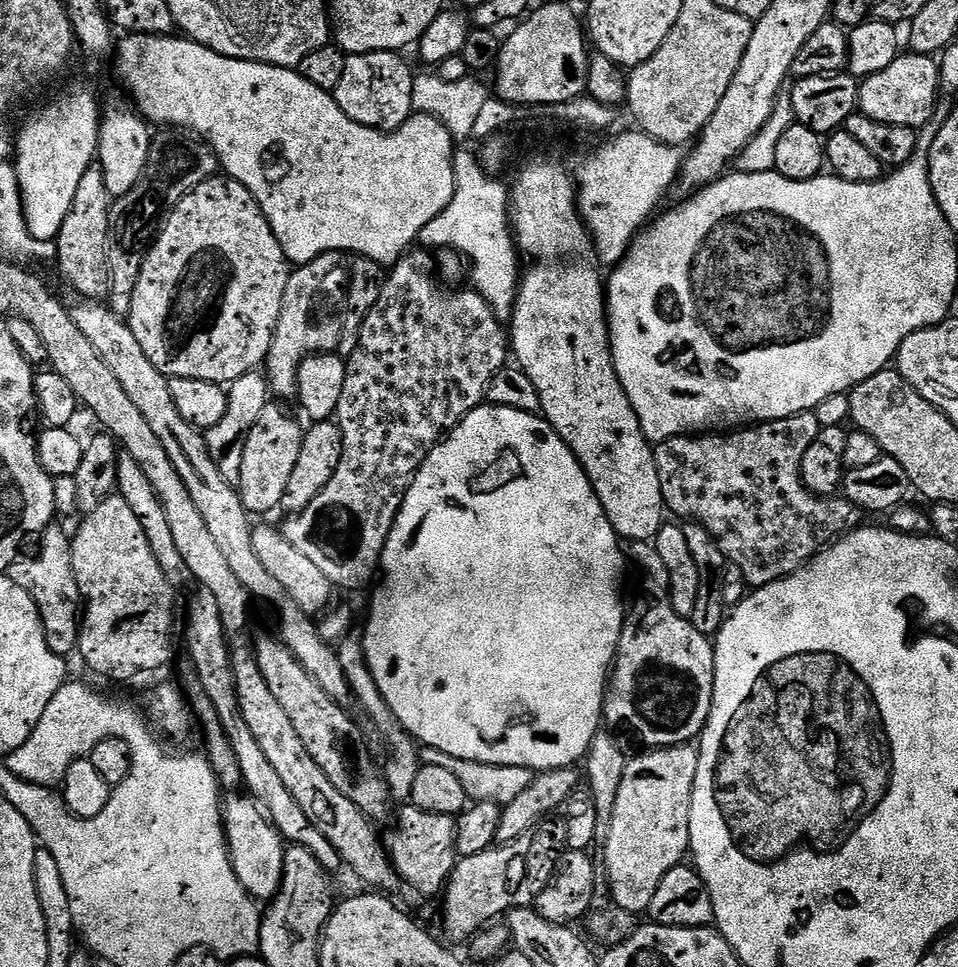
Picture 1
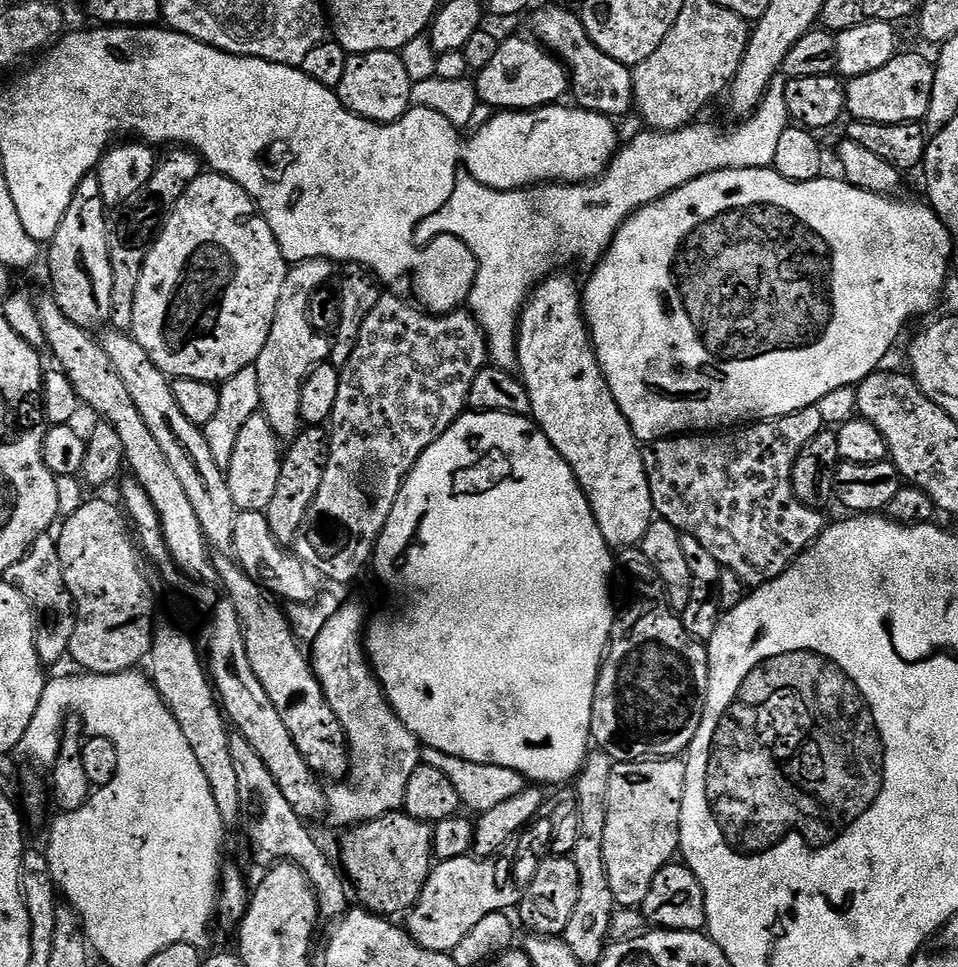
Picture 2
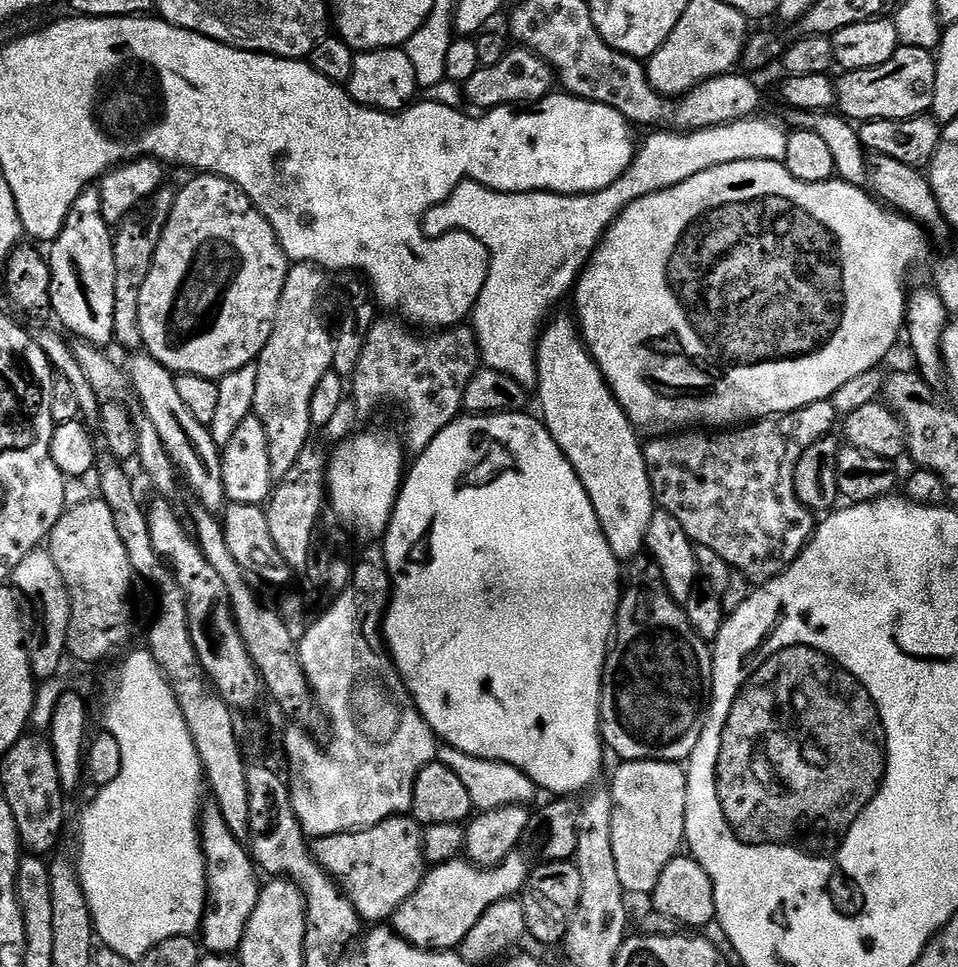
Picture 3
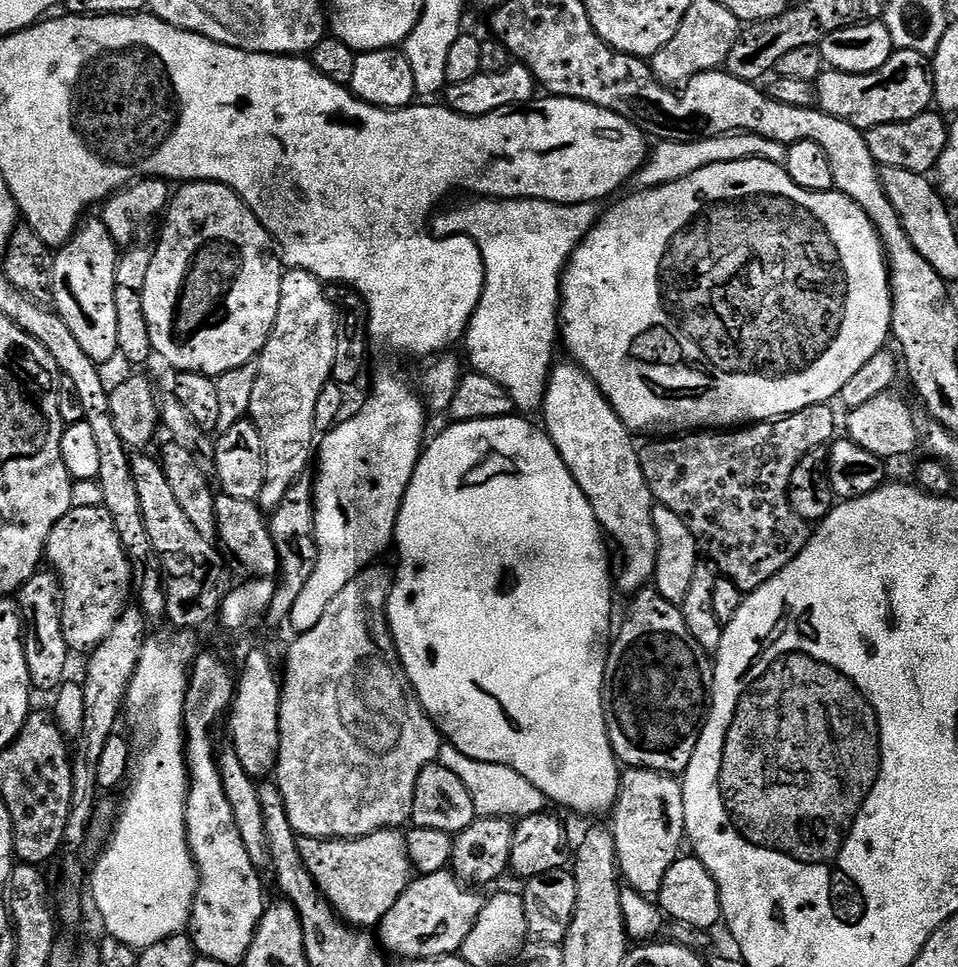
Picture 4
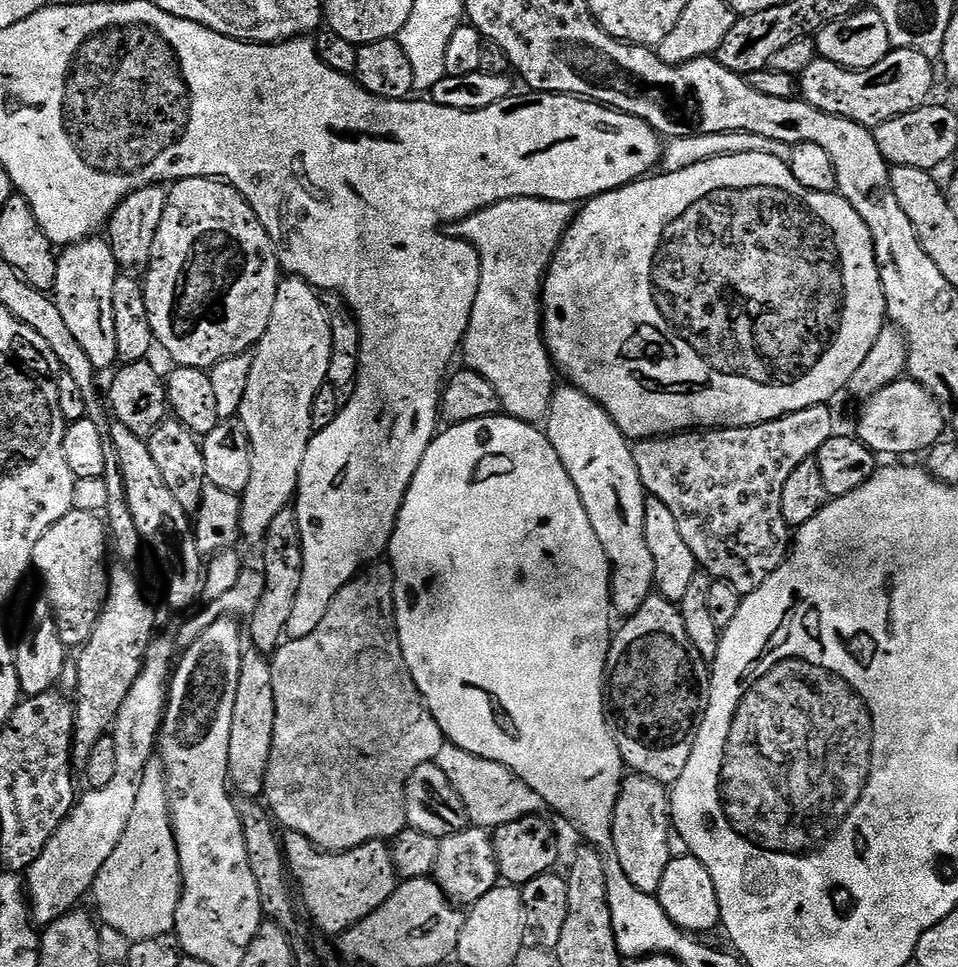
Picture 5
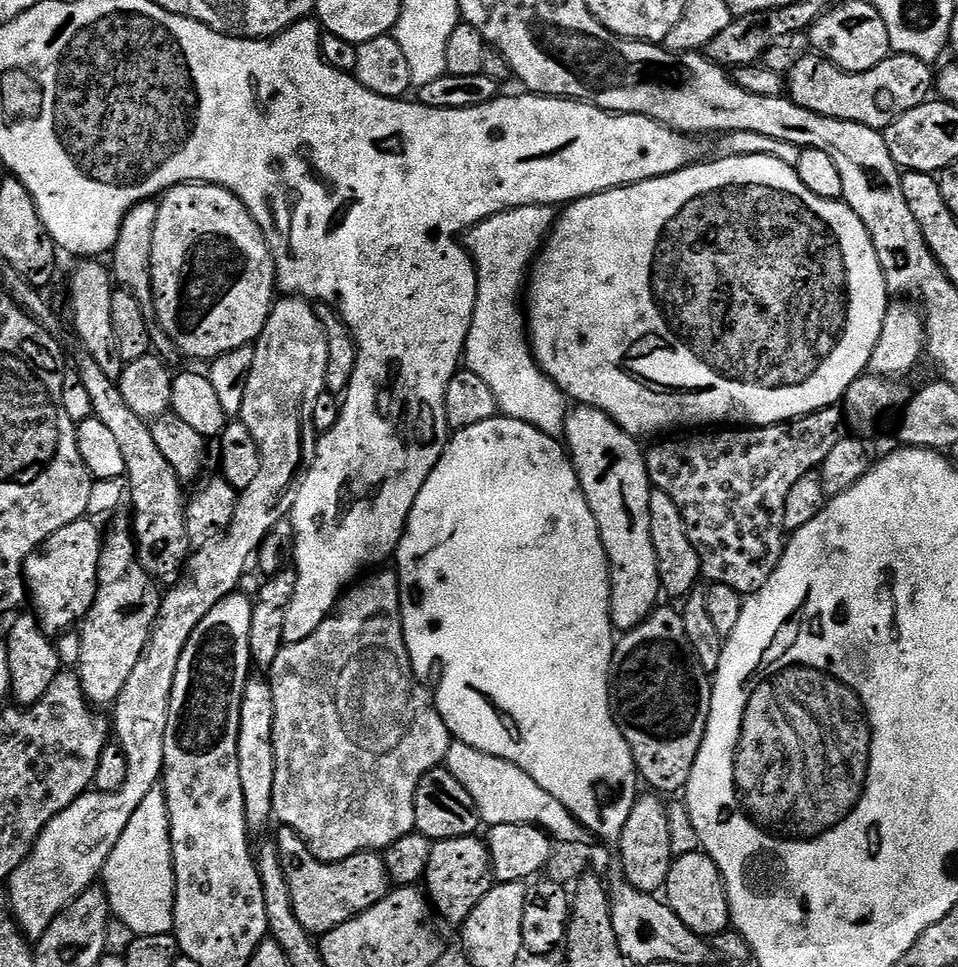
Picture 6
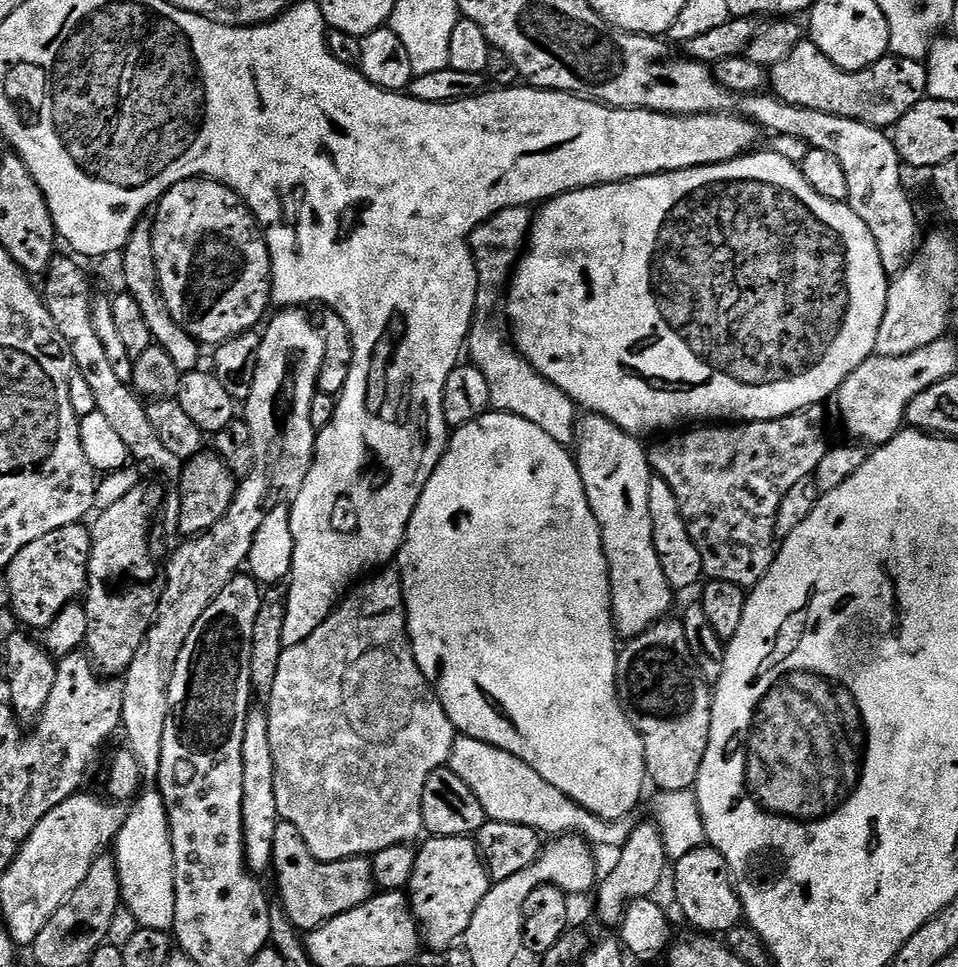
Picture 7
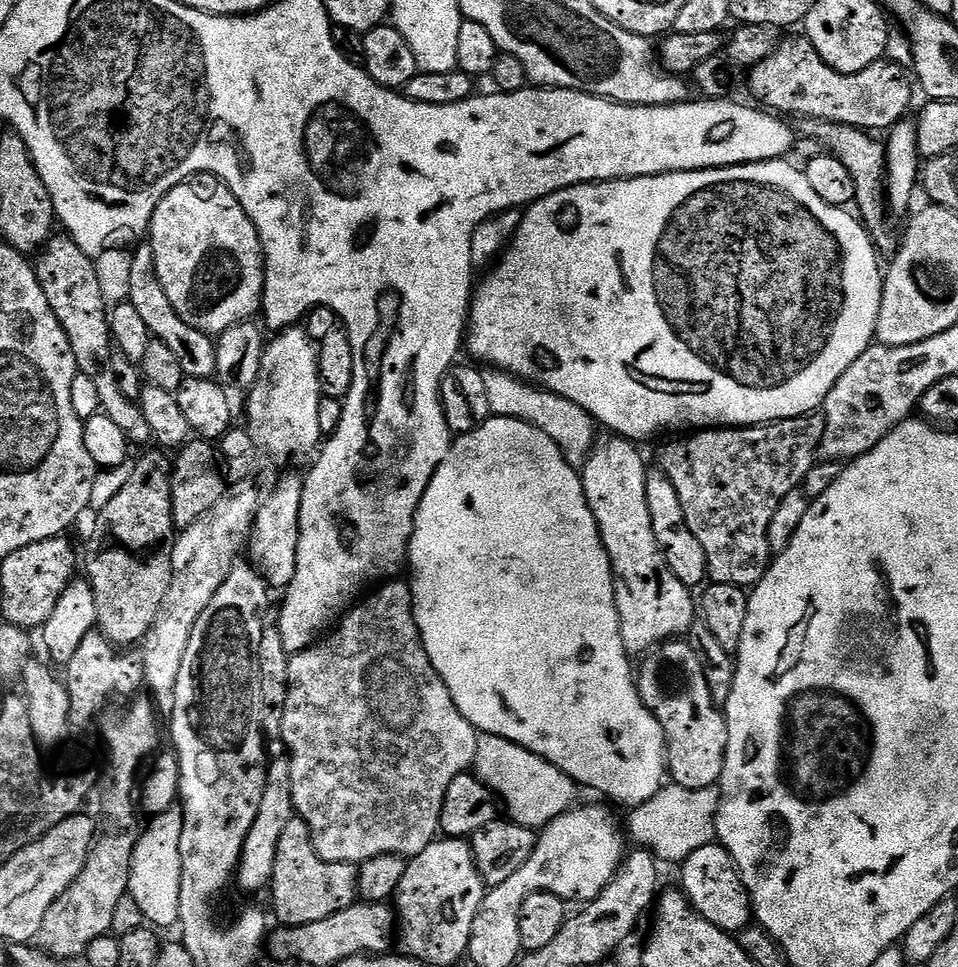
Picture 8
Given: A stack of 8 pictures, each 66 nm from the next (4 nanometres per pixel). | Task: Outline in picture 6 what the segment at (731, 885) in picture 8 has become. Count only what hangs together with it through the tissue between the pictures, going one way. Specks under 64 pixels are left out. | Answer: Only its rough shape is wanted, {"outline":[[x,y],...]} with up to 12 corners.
{"outline":[[703,850],[673,859],[663,899],[694,934],[730,928],[718,866]]}

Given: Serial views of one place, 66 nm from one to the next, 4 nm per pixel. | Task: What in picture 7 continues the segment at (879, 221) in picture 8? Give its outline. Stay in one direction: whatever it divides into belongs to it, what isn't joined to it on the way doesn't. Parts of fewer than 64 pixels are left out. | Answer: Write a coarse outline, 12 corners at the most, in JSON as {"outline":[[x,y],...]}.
{"outline":[[743,97],[777,137],[826,150],[846,170],[846,203],[895,278],[916,259],[920,224],[887,131]]}

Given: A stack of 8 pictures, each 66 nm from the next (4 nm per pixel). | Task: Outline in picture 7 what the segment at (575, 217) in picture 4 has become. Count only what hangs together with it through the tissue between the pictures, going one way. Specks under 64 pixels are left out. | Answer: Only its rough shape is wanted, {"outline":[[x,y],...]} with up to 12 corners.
{"outline":[[507,208],[468,237],[478,270],[466,345],[491,407],[575,441],[578,406],[488,319],[534,212]]}

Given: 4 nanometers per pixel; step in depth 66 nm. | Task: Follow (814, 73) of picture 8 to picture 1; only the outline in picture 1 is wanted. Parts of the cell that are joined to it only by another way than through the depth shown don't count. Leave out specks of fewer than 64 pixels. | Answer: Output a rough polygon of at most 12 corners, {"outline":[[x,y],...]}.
{"outline":[[897,55],[859,81],[858,108],[919,129],[941,95],[932,56]]}

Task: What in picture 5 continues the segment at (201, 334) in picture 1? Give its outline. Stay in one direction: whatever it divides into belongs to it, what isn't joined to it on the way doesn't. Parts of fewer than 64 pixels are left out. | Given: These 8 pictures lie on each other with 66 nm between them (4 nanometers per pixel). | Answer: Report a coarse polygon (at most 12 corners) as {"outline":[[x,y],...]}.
{"outline":[[168,188],[143,281],[156,344],[255,349],[282,279],[243,194]]}

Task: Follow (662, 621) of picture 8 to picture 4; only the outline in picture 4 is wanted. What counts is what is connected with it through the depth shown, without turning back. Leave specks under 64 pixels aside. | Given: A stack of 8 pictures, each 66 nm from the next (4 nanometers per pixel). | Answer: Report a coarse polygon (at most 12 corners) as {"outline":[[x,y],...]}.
{"outline":[[575,362],[548,374],[543,427],[635,594],[656,574],[637,445]]}

